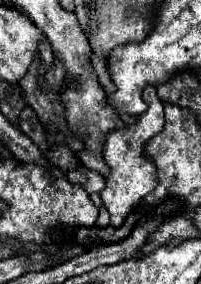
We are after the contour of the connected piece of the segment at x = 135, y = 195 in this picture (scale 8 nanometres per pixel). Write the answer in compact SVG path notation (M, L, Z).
M153 86L145 88L143 92L143 100L147 102L147 112L143 112L137 120L135 126L123 128L123 130L115 130L107 136L105 140L105 148L103 148L103 156L107 166L111 168L107 180L107 186L101 192L101 200L103 206L107 208L107 212L111 214L111 226L119 228L123 226L125 218L139 206L141 198L147 196L149 192L153 192L157 188L157 166L153 160L147 158L145 154L145 142L155 136L159 130L163 130L163 102L159 100L157 92Z

